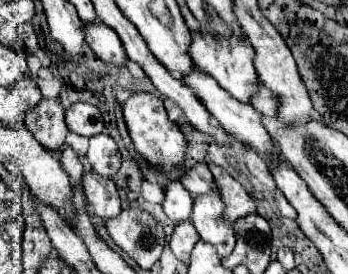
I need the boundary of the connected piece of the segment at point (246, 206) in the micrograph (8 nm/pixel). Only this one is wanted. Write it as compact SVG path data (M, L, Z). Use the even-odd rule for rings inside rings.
M211 164L209 166L211 172L213 172L213 178L221 190L221 200L225 204L225 220L229 224L235 224L239 218L255 212L255 204L253 200L249 198L249 194L243 190L243 186L233 180L227 172L223 172L219 166Z

